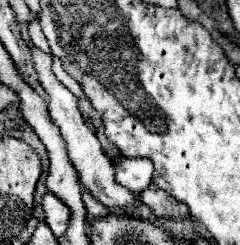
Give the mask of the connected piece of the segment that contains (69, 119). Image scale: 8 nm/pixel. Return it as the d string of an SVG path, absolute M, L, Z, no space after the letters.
M32 48L32 58L34 58L34 68L38 72L38 80L40 84L44 86L44 90L50 94L50 118L54 120L54 124L60 128L62 132L62 138L66 140L66 146L68 146L68 156L72 160L72 164L76 166L78 174L80 174L80 184L84 188L88 188L92 192L94 198L98 198L104 206L108 206L108 210L136 210L136 198L134 194L128 192L128 188L122 188L118 182L116 182L116 176L114 176L114 162L106 156L106 152L102 150L96 134L84 124L82 120L82 114L78 110L78 100L76 96L62 84L56 80L54 72L52 72L52 58L44 52L40 52L38 48Z

